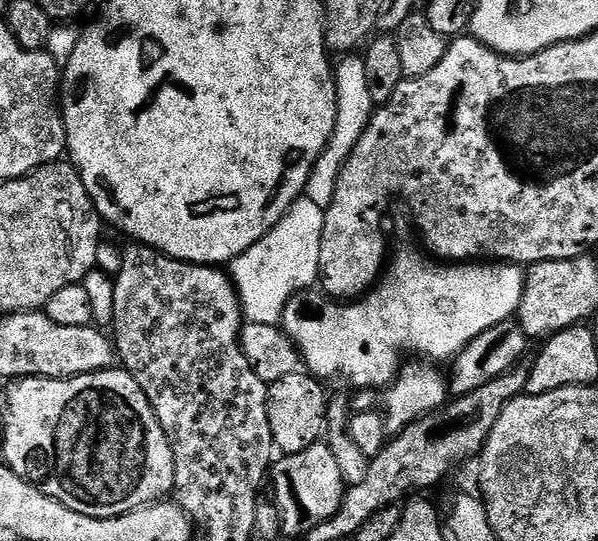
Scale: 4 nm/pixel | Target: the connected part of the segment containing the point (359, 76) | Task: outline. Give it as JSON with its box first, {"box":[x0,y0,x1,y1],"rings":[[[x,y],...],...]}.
{"box":[304,53,375,208],"rings":[[[349,53],[335,67],[337,77],[337,112],[335,113],[335,133],[331,133],[331,141],[323,149],[323,153],[315,161],[313,172],[305,186],[304,194],[315,204],[327,208],[335,197],[335,185],[339,181],[339,173],[343,165],[347,165],[347,157],[351,157],[351,149],[359,145],[359,137],[363,137],[363,129],[371,121],[375,104],[367,86],[367,69],[365,60],[360,54]]]}

